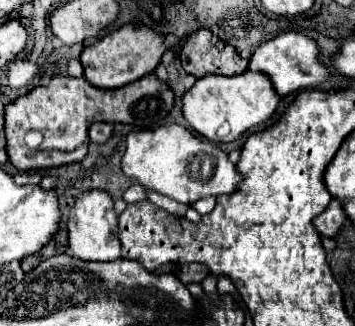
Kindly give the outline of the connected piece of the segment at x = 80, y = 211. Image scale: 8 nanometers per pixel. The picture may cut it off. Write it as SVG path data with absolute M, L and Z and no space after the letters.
M94 190L76 200L76 206L70 210L68 218L68 240L70 240L70 254L80 260L108 262L120 258L118 214L114 212L112 198L106 192Z

